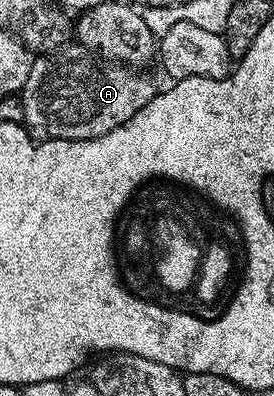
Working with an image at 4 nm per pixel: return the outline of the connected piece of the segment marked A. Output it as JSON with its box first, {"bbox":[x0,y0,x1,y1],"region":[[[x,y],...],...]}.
{"bbox":[19,45,158,139],"region":[[[66,45],[34,58],[31,77],[27,77],[19,98],[24,126],[34,139],[94,139],[131,121],[131,117],[135,117],[135,113],[139,113],[139,109],[143,109],[158,90],[158,84],[153,84],[140,70],[126,67],[124,63],[110,63],[98,52],[88,51],[86,47]]]}

